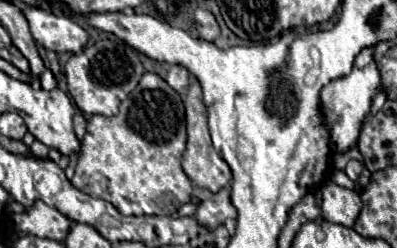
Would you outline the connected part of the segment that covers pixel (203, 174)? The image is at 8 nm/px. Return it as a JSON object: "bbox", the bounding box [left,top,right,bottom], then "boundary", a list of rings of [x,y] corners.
{"bbox":[182,76,232,192],"boundary":[[[190,76],[190,90],[186,96],[186,126],[188,126],[188,144],[186,144],[186,152],[182,158],[182,168],[186,172],[186,176],[200,188],[206,188],[210,192],[218,192],[220,188],[224,188],[226,184],[230,184],[232,180],[232,172],[228,168],[228,164],[220,158],[220,154],[214,150],[212,142],[210,142],[210,134],[208,134],[208,118],[206,118],[206,110],[204,110],[204,102],[202,102],[202,94],[200,94],[200,84],[196,82],[194,76]]]}

